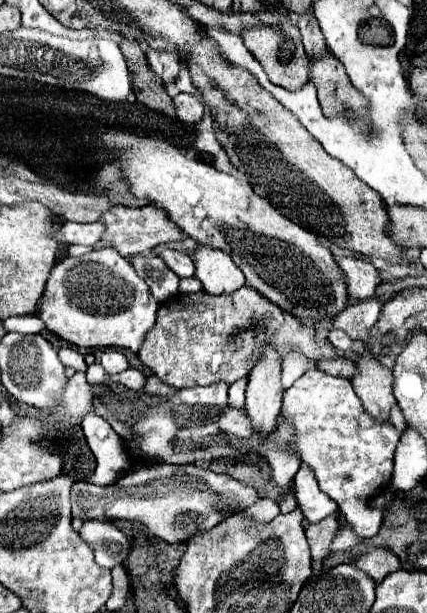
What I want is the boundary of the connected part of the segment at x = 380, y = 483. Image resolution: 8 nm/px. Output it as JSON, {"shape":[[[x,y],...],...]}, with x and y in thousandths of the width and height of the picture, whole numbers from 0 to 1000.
{"shape":[[[749,602],[717,605],[679,635],[665,638],[656,687],[674,687],[689,697],[693,739],[703,742],[707,755],[717,755],[735,768],[749,798],[792,821],[824,866],[848,879],[876,876],[895,856],[895,834],[871,830],[867,817],[885,811],[890,804],[909,801],[918,762],[923,762],[923,732],[937,716],[937,706],[927,703],[927,697],[913,690],[890,690],[871,684],[852,670],[848,654],[829,641],[824,625],[815,618],[768,612]]]}

